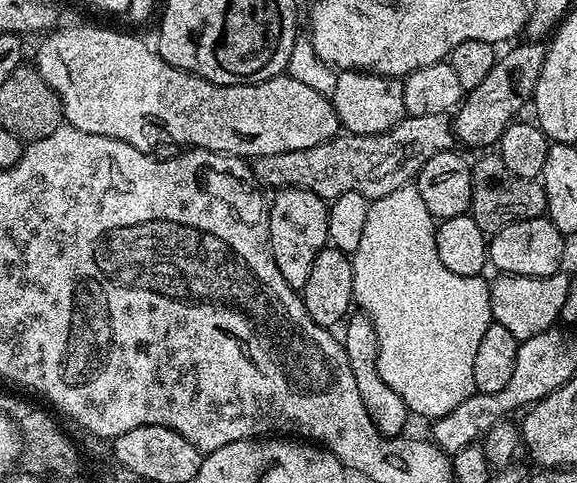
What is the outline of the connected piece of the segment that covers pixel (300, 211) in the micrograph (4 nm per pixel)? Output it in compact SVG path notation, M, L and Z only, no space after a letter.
M284 186L274 191L275 199L269 202L269 240L273 260L277 260L277 269L285 276L285 284L294 290L302 291L305 280L309 280L309 272L313 269L313 260L317 260L317 252L328 245L327 229L329 216L328 199L317 196L305 188Z

